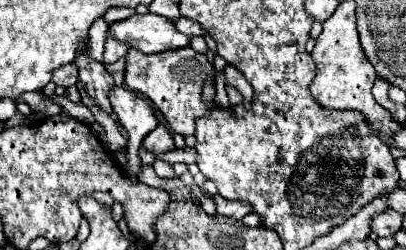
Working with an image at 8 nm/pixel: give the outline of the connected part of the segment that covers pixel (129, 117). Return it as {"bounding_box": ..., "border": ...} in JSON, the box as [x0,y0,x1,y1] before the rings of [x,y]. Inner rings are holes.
{"bounding_box":[109,87,157,177],"border":[[[113,87],[109,91],[109,101],[113,111],[117,113],[119,123],[127,129],[129,133],[129,143],[127,143],[127,167],[123,169],[129,177],[137,177],[141,173],[141,159],[139,159],[139,147],[141,139],[157,127],[157,119],[153,115],[151,105],[137,93],[123,89],[123,87]]]}

